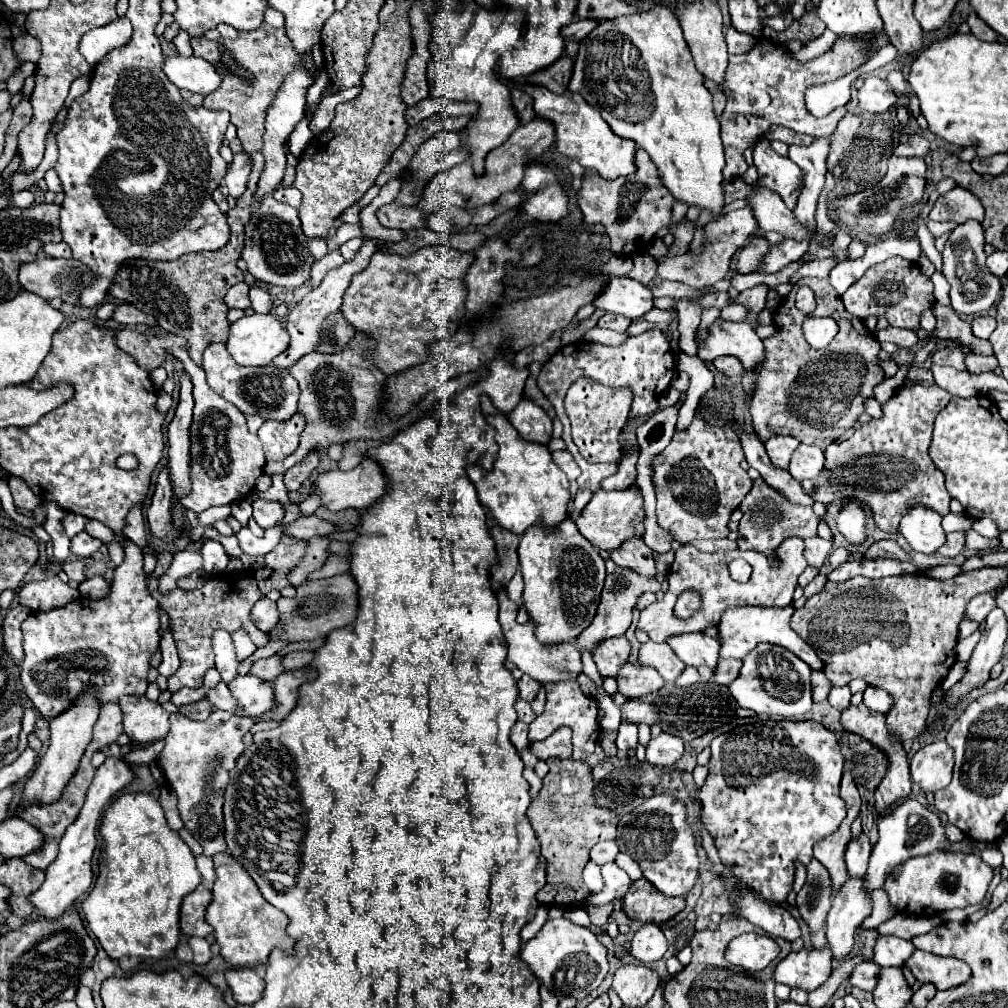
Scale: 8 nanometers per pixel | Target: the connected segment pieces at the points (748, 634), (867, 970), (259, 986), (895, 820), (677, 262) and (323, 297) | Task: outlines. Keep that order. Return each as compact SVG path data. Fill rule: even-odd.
M789 603L787 607L741 607L741 609L727 609L721 617L719 631L721 631L721 657L733 657L741 659L749 651L753 651L759 643L771 643L771 645L781 645L795 653L799 659L803 659L811 669L823 671L823 661L817 657L811 645L807 645L791 627L789 619L793 615L795 607Z
M867 961L853 969L849 983L863 991L873 991L877 985L877 979L879 979L879 965L875 961Z
M251 967L231 969L225 973L225 977L227 977L227 983L229 983L237 1003L253 1005L255 1001L259 1001L263 997L265 981Z
M907 799L897 809L893 809L889 815L879 819L879 841L873 847L869 869L863 877L865 891L871 893L875 889L881 889L885 879L893 871L893 867L897 867L899 863L911 859L911 857L917 857L917 855L929 855L929 853L941 849L945 843L947 843L947 837L945 837L943 823L939 821L939 817L935 813L931 813L927 807L923 807L921 803ZM909 819L911 819L911 825L909 825Z
M745 207L745 209L737 209L737 211L727 213L719 221L711 221L711 223L703 225L705 243L703 243L703 251L699 255L693 255L693 251L687 251L681 257L663 259L663 257L666 257L666 245L663 243L663 239L659 237L655 237L649 243L647 251L654 257L659 257L659 269L657 269L659 277L669 279L669 281L679 281L679 283L685 283L685 285L691 285L691 287L703 287L703 285L709 285L709 283L717 283L717 281L721 281L727 275L731 257L735 255L735 251L739 247L745 245L745 241L749 241L749 237L757 229L759 229L759 225L757 225L757 221L753 221L751 209Z
M367 239L367 241L361 245L361 249L357 251L357 255L355 255L353 261L343 263L341 267L331 269L331 271L325 275L325 279L321 281L321 285L315 287L309 295L305 295L305 297L289 311L289 315L287 315L287 331L289 331L289 335L291 335L291 343L289 343L289 349L287 349L281 357L277 357L277 361L275 361L277 367L289 369L289 365L293 365L295 361L299 361L305 353L315 351L315 347L317 347L317 343L319 343L319 337L321 337L319 331L321 331L321 325L323 325L325 317L327 317L331 311L337 311L337 309L341 307L343 293L347 291L347 287L349 287L353 275L361 273L361 271L369 265L371 255L373 255L383 243L385 243L383 239Z

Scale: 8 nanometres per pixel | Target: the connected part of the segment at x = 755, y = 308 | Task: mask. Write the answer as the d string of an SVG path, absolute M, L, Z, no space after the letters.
M757 285L757 287L751 287L751 289L743 291L743 293L739 293L737 299L731 299L731 303L739 303L739 305L743 305L743 307L749 309L745 321L747 321L751 327L757 327L757 315L759 315L759 313L763 311L763 307L765 307L767 291L769 291L769 287Z

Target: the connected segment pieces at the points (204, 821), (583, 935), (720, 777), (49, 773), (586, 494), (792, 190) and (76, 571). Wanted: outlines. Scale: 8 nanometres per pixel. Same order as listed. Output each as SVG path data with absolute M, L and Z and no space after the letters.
M213 711L207 721L193 721L181 713L171 713L171 731L157 763L165 771L169 787L179 801L179 815L185 829L203 845L203 853L213 857L227 851L223 839L223 789L229 783L229 769L245 749L241 737L251 729L251 717L237 717L227 711Z
M567 917L547 921L543 929L523 945L519 957L557 999L575 997L579 993L585 999L593 989L601 985L609 971L607 949L599 943L597 935L589 927L575 925Z
M759 721L753 725L741 725L735 727L731 733L723 733L719 737L715 737L711 741L711 759L709 759L709 775L705 779L705 785L699 789L699 801L701 801L701 821L705 825L705 829L709 831L709 835L713 837L713 843L719 851L721 861L731 867L731 873L751 891L755 891L757 895L761 895L765 901L773 901L773 903L785 903L791 887L793 887L793 877L795 877L795 863L803 863L809 865L809 861L813 859L813 845L835 833L841 825L841 821L845 819L845 803L839 797L839 781L841 781L841 771L843 771L843 759L841 759L841 751L839 751L839 743L837 737L825 729L821 723L815 721Z
M91 689L89 693L79 697L71 709L67 709L65 713L61 713L59 717L49 721L51 743L49 743L49 749L45 751L45 755L41 755L35 771L31 773L31 777L27 779L27 783L23 787L23 797L19 801L21 809L25 809L29 805L51 805L61 799L63 789L75 775L75 771L79 767L79 759L91 741L91 731L97 721L97 715L99 715L99 701L95 697L95 691Z
M588 489L585 490L579 490L574 498L573 501L573 509L575 514L575 517L579 516L579 513L583 510L583 507L587 505L587 503L590 501L592 497L592 492Z
M765 137L757 141L757 147L753 151L753 163L759 171L761 185L767 185L775 193L779 193L783 203L789 209L795 209L797 197L803 187L801 169L797 169L797 165L789 157L777 155L771 149L771 143L765 141Z
M77 561L77 563L65 563L63 569L65 569L65 573L69 575L69 579L83 581L83 577L85 577L85 565L83 565L83 561Z

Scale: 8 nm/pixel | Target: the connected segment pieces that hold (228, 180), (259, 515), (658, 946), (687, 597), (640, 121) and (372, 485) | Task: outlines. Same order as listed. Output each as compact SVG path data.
M241 151L233 157L233 161L227 169L227 175L225 175L225 185L227 185L231 197L237 199L245 191L249 173L251 173L251 157L249 157L249 153Z
M263 499L253 501L253 519L263 529L279 525L283 515L285 515L285 507L279 501L263 501Z
M645 923L635 933L629 953L639 963L653 963L653 961L663 959L667 949L669 949L669 943L667 943L661 927L653 925L653 923Z
M683 591L675 603L675 617L681 617L681 619L689 619L691 615L695 615L697 611L701 609L701 593L697 591Z
M655 5L649 13L635 13L613 21L601 21L585 41L579 43L579 53L569 83L573 93L579 93L607 121L611 131L623 139L631 139L639 149L647 151L655 163L663 185L685 205L707 209L713 217L723 213L723 143L721 125L713 113L711 93L703 87L703 75L695 69L691 51L683 39L675 13L663 5Z
M363 459L355 469L347 471L347 473L335 469L335 471L327 471L327 473L317 475L313 479L313 487L309 493L319 495L321 507L325 507L329 511L341 511L347 507L367 509L371 503L375 503L383 497L385 489L387 489L387 481L385 481L385 475L381 473L381 467L373 459Z

